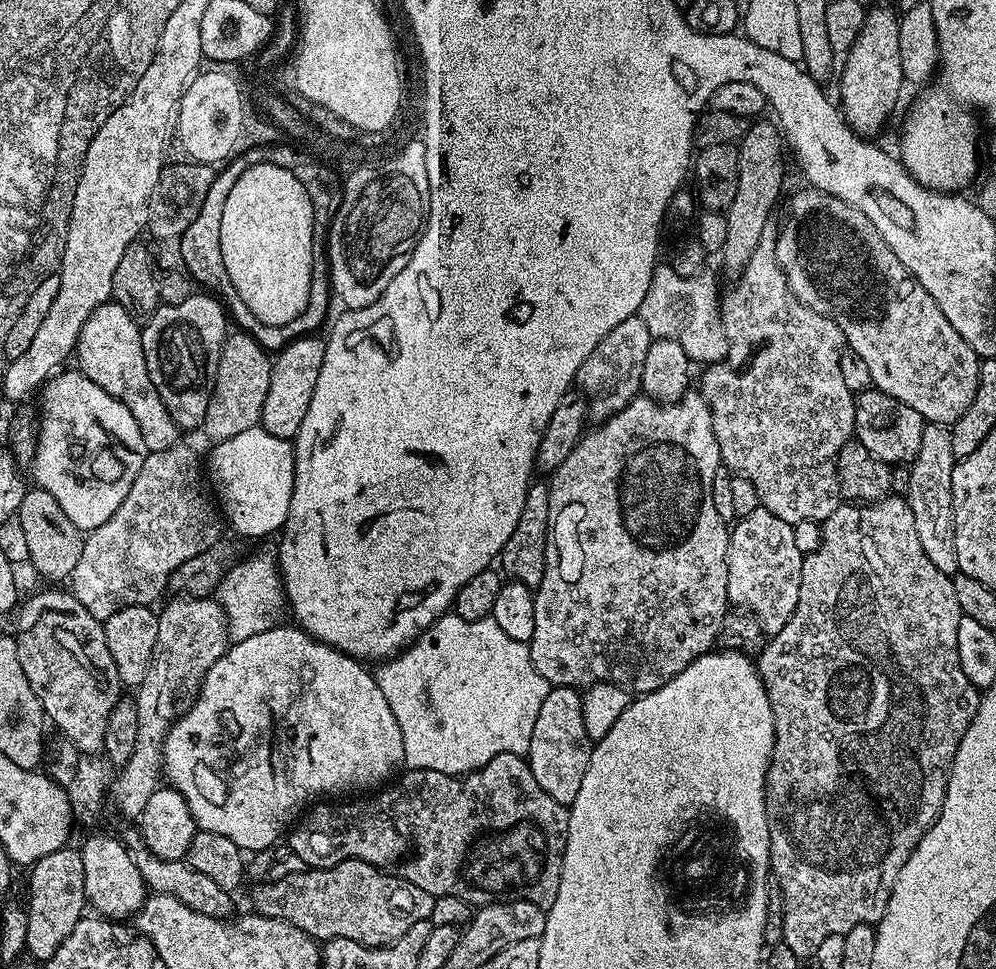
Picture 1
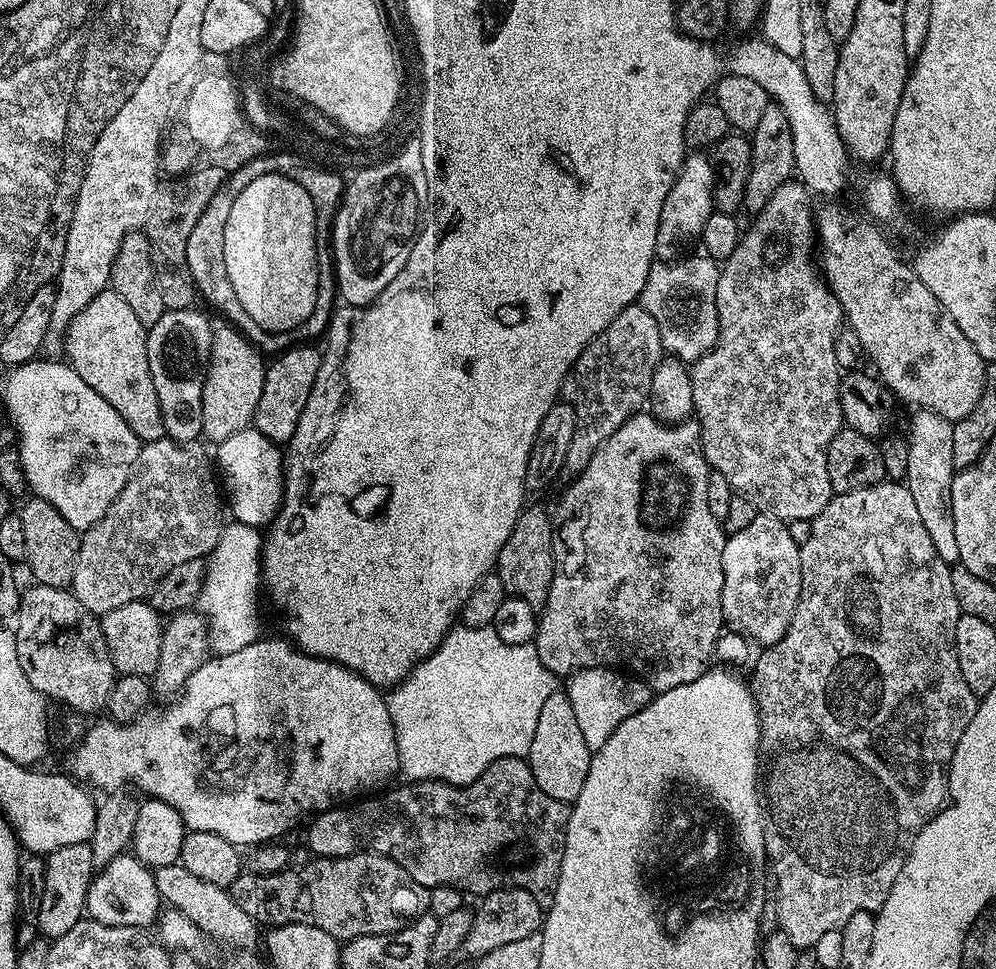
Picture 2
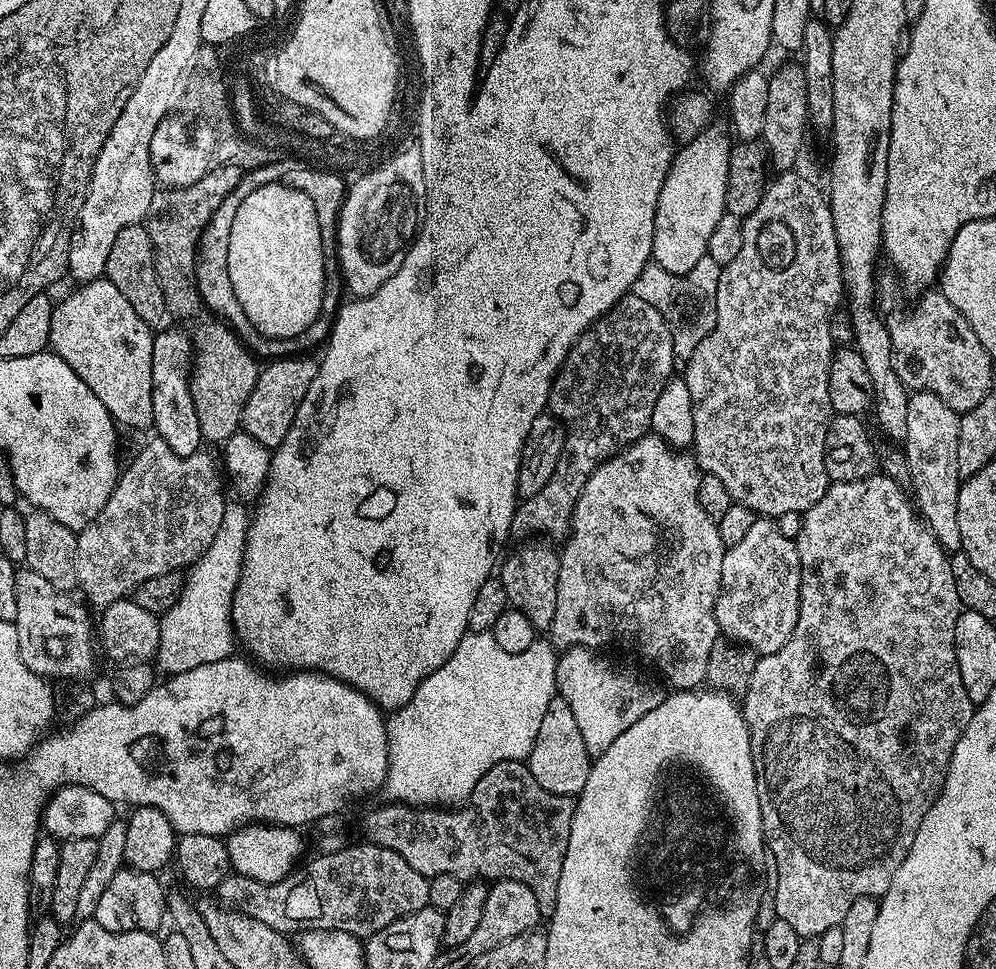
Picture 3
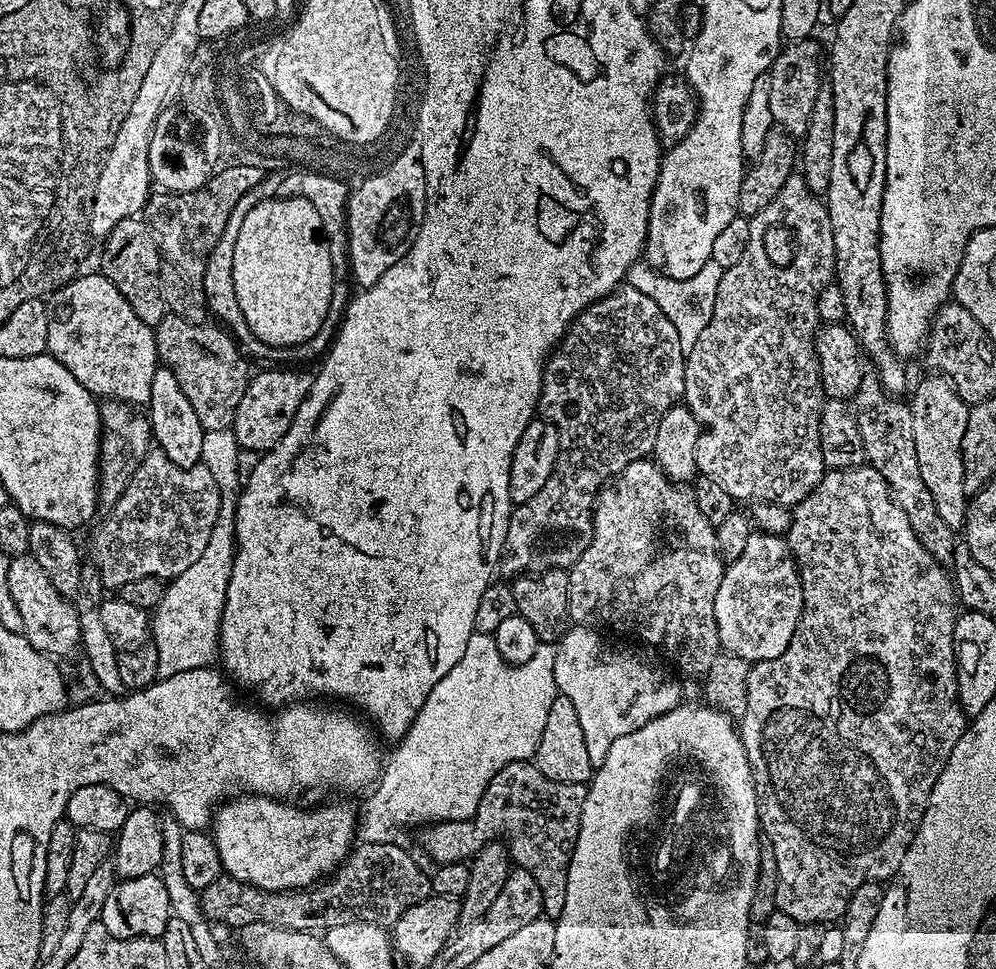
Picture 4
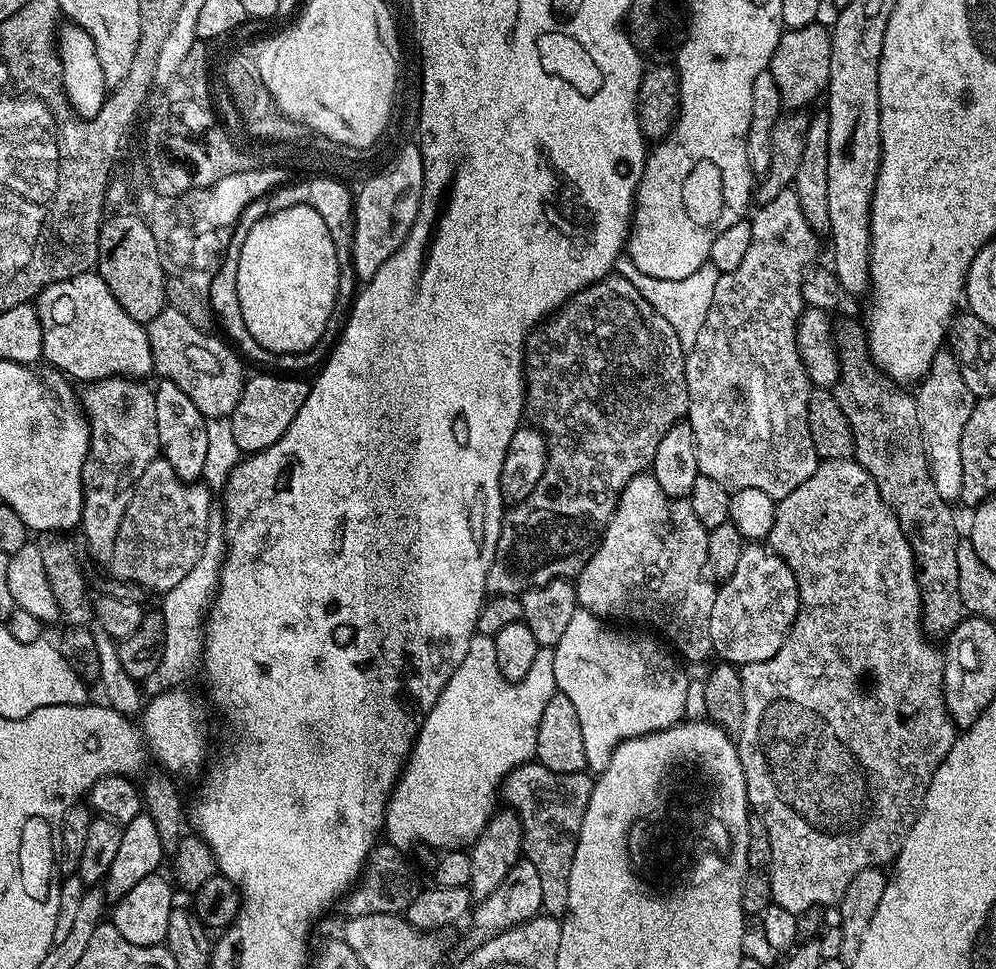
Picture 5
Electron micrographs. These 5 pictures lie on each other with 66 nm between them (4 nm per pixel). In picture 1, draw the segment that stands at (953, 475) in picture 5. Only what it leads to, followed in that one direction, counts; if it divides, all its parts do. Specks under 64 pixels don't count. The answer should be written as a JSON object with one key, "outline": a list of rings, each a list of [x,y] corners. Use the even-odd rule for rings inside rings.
{"outline":[[[925,423],[922,446],[918,446],[918,454],[909,467],[909,492],[906,499],[914,514],[914,526],[918,529],[922,550],[926,550],[926,558],[930,558],[930,562],[947,576],[952,576],[958,569],[952,519],[948,517],[948,508],[952,504],[950,478],[956,461],[951,431],[942,424]]]}

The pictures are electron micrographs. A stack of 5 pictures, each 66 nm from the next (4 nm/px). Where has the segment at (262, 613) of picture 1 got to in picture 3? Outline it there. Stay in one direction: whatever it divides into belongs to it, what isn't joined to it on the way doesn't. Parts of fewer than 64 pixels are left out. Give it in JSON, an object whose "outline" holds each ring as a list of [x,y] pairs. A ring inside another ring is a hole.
{"outline":[[[236,498],[225,503],[222,526],[218,526],[214,542],[210,542],[210,546],[206,546],[203,554],[187,569],[178,602],[174,602],[174,606],[159,617],[160,641],[154,660],[161,673],[177,676],[186,670],[194,670],[194,666],[206,666],[206,662],[222,662],[233,655],[232,647],[237,647],[236,634],[232,631],[232,599],[240,581],[240,565],[244,562],[244,542],[248,538],[250,519],[249,509],[244,509],[239,503],[243,504]]]}

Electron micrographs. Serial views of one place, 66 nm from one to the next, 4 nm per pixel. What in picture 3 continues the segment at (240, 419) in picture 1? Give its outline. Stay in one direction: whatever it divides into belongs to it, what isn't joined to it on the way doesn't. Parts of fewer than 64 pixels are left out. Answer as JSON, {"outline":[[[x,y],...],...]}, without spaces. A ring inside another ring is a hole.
{"outline":[[[212,323],[214,324],[204,324],[194,332],[190,394],[198,410],[201,437],[205,441],[223,442],[235,432],[241,431],[240,419],[244,413],[246,398],[250,398],[250,390],[254,390],[258,360],[227,324]]]}

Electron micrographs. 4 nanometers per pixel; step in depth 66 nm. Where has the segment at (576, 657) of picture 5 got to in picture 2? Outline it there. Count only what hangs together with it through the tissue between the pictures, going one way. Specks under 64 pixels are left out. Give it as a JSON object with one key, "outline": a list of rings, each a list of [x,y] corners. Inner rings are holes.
{"outline":[[[582,668],[579,672],[572,673],[567,684],[570,706],[574,706],[582,739],[591,752],[598,751],[606,738],[610,738],[610,734],[614,734],[614,730],[618,730],[626,718],[638,714],[638,710],[651,702],[654,695],[643,680],[615,668]]]}

